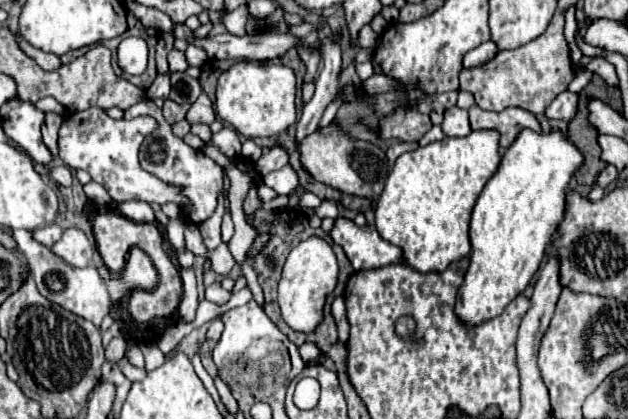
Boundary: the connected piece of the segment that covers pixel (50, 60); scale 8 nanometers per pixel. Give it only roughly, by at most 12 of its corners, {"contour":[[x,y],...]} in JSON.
{"contour":[[16,33],[16,41],[30,59],[44,71],[62,65],[58,55],[34,49]]}

